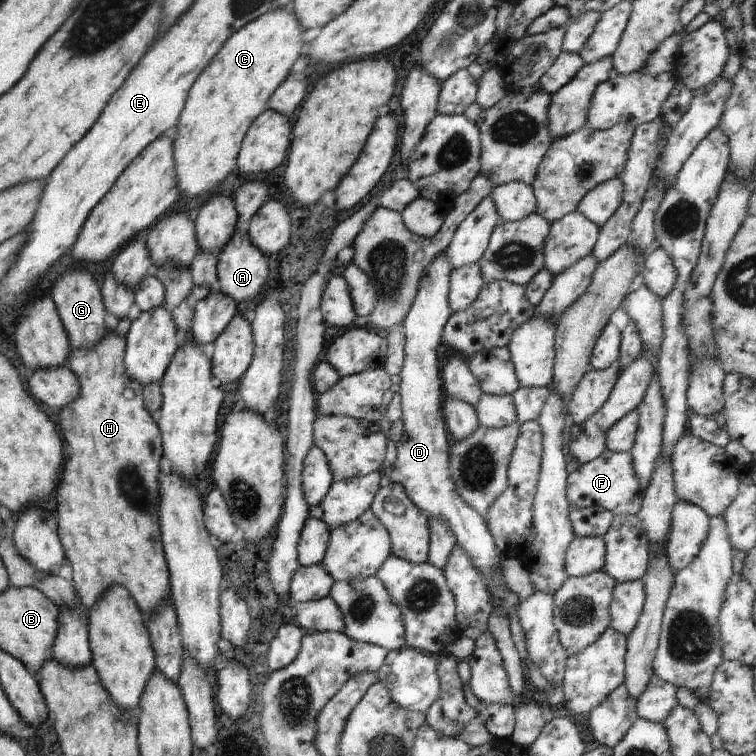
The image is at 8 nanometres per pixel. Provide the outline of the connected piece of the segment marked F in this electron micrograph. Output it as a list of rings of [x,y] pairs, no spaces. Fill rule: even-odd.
[[[606,449],[602,456],[587,462],[584,466],[579,466],[567,476],[566,496],[574,508],[602,506],[615,515],[636,516],[642,508],[644,495],[645,492],[638,482],[638,474],[634,472],[634,462],[630,452],[615,453]]]

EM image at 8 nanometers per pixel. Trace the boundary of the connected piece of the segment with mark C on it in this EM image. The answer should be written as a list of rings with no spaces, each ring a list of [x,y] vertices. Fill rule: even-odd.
[[[277,7],[246,23],[246,26],[242,26],[225,40],[218,54],[214,55],[210,64],[196,78],[178,119],[173,154],[180,194],[184,194],[186,198],[208,196],[218,184],[226,180],[230,172],[237,170],[238,154],[251,122],[268,109],[266,102],[280,83],[290,75],[294,62],[304,53],[309,35],[300,26],[294,10],[290,7]]]

